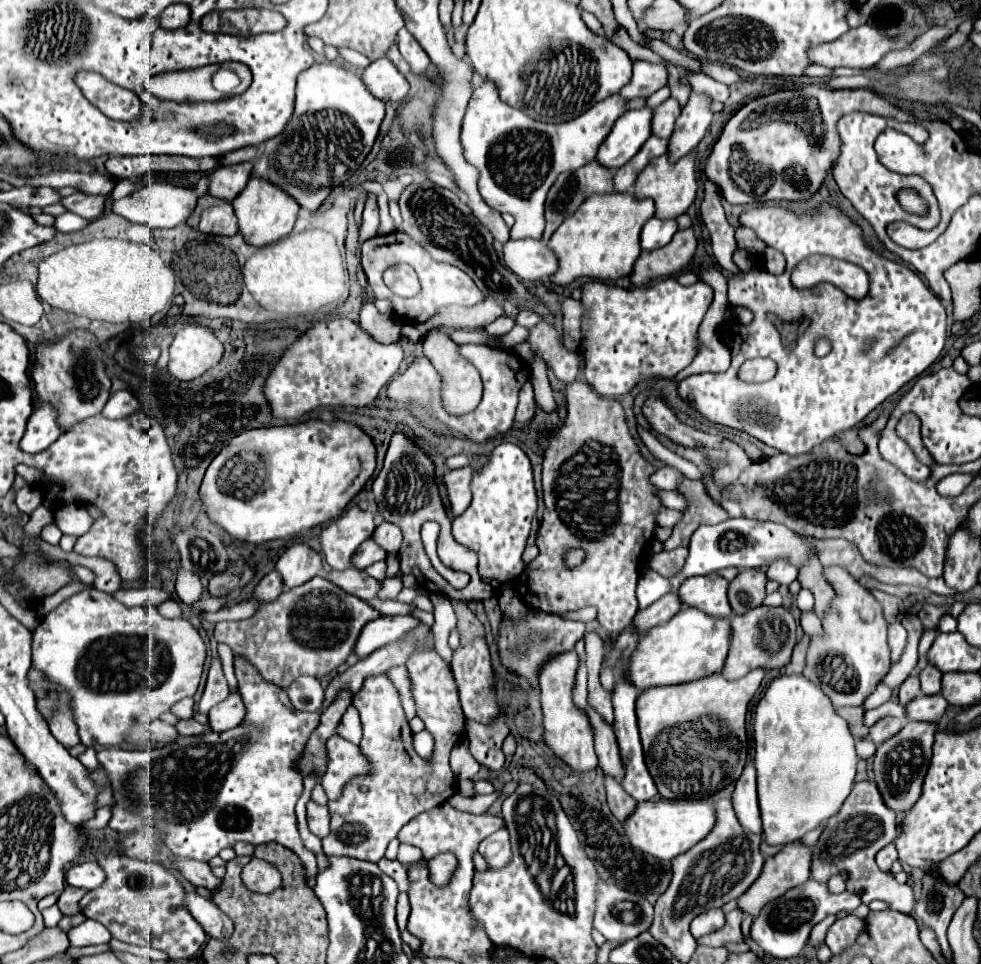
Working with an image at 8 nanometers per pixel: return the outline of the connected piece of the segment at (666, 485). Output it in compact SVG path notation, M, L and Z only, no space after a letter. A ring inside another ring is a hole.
M660 467L656 469L656 473L652 475L652 485L658 485L660 489L676 489L680 483L680 471L676 471L674 467Z

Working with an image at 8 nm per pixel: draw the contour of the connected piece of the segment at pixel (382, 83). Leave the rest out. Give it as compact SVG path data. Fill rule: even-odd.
M386 57L370 63L362 73L362 81L380 101L402 101L408 95L406 77Z

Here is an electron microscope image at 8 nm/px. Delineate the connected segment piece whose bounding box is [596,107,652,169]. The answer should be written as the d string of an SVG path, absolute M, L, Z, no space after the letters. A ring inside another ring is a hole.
M642 107L636 111L626 111L612 127L612 133L604 139L604 145L600 145L596 161L608 169L618 169L630 161L632 155L636 155L650 137L650 123L652 109Z

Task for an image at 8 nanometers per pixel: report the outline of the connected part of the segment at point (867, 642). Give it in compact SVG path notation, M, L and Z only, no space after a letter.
M830 567L824 569L824 575L836 591L836 597L822 619L824 635L816 635L808 643L802 675L820 685L820 689L832 699L834 707L862 705L890 669L890 649L886 639L888 623L882 615L882 605L866 587L848 575L846 569Z

